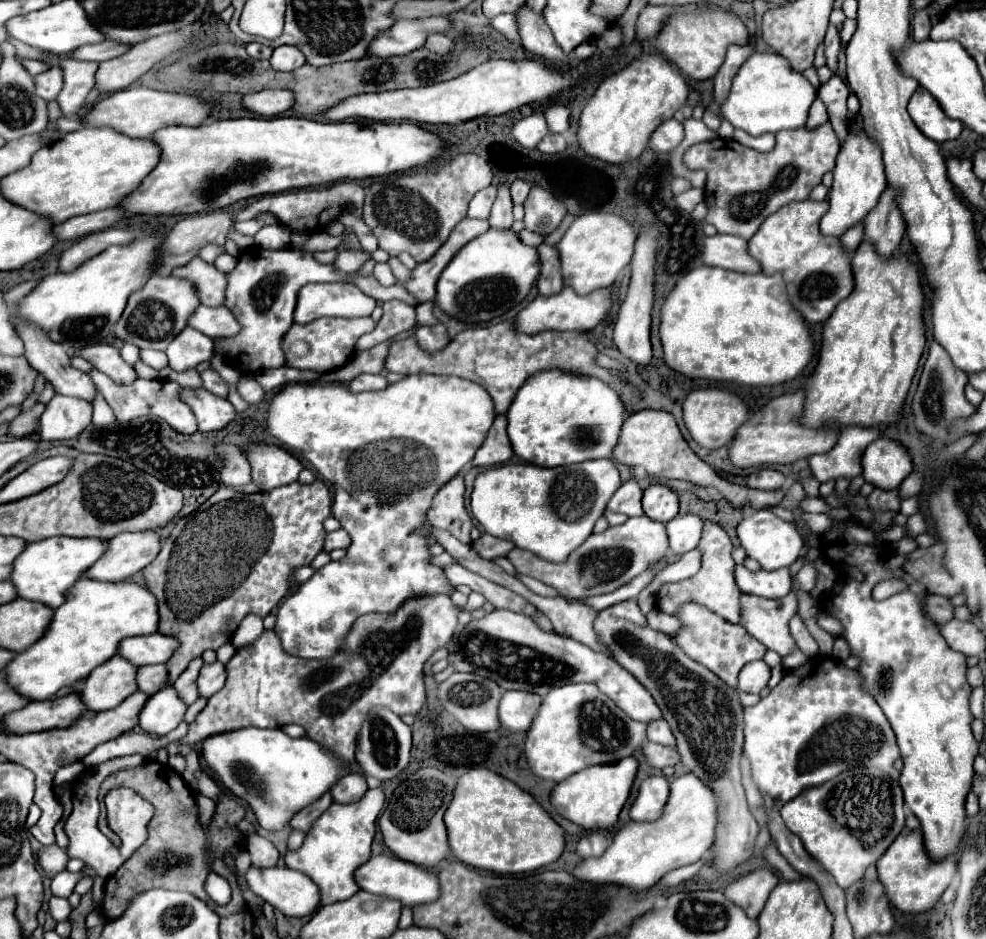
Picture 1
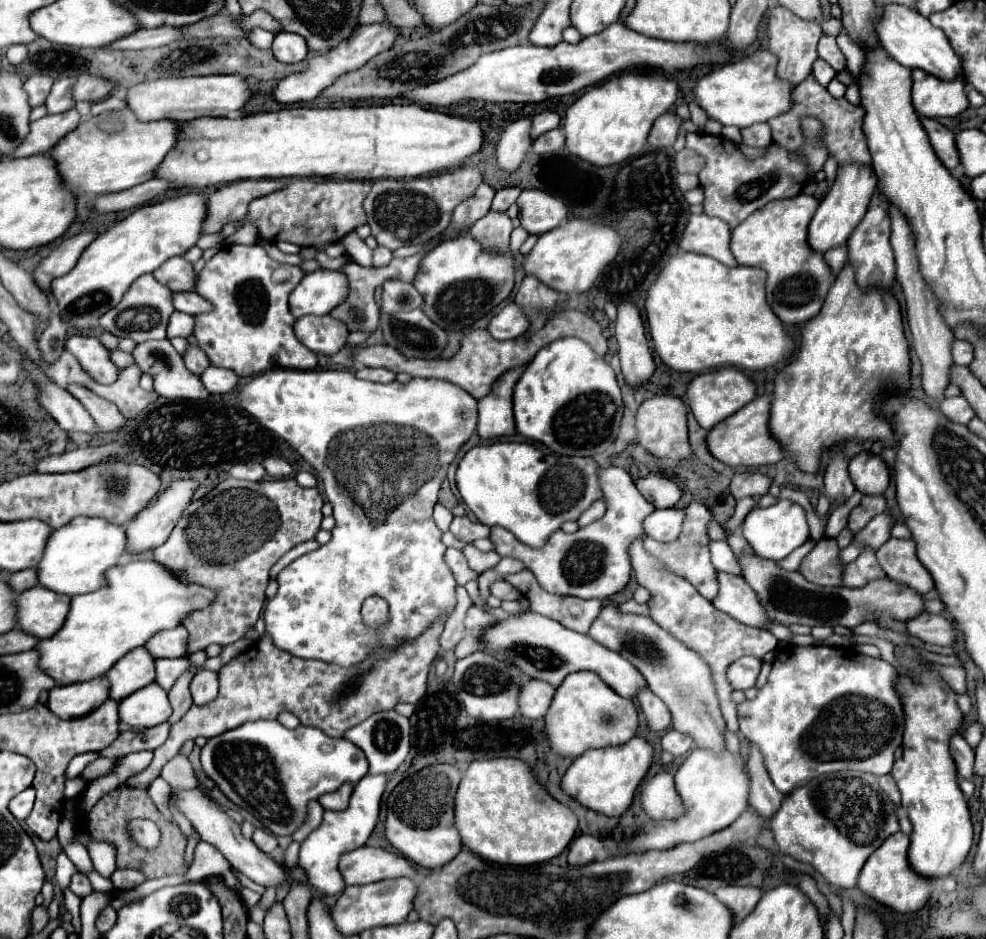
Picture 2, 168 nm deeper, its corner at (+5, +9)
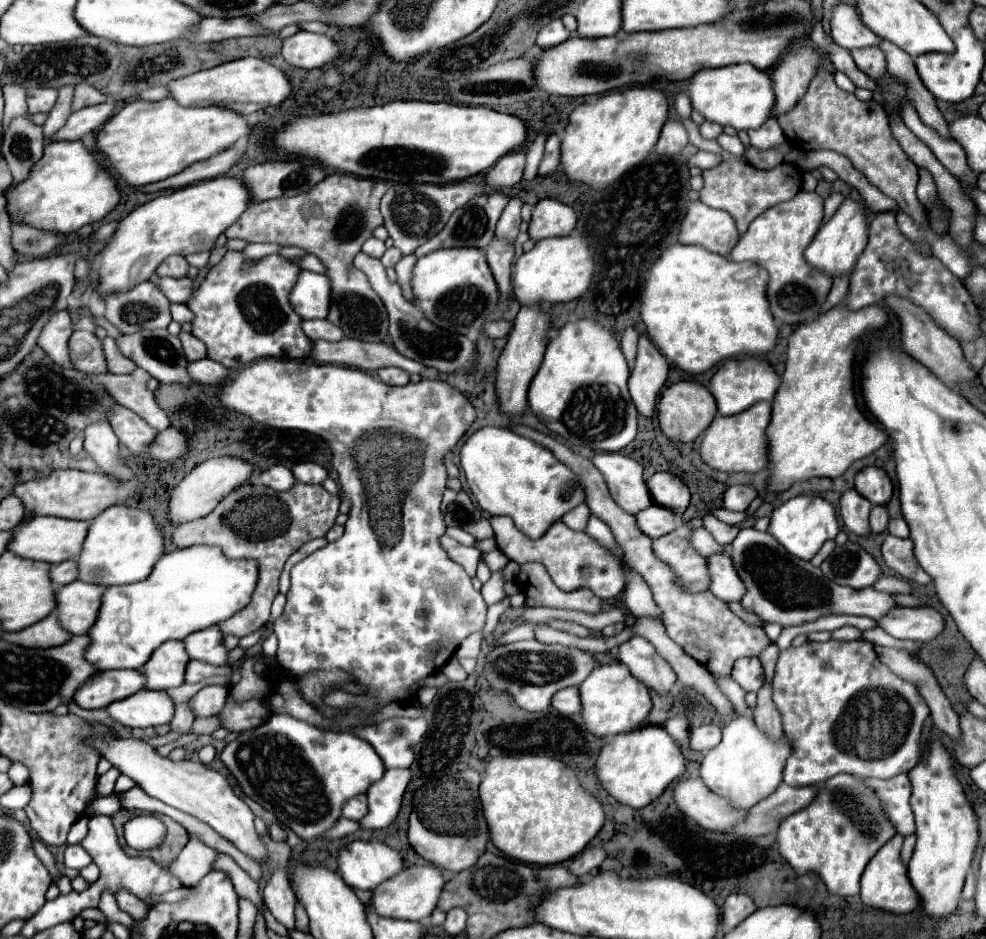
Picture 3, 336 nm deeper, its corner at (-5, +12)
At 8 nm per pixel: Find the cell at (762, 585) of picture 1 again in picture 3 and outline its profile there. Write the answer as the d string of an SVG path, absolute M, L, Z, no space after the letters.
M696 529L690 537L688 537L690 545L696 547L696 551L702 555L702 557L708 557L716 551L728 551L728 547L722 547L720 543L714 541L714 537L706 531L706 529Z

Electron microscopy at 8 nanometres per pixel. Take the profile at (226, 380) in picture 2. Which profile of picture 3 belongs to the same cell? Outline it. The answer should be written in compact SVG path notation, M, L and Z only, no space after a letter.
M208 357L190 361L188 363L188 375L198 381L198 383L208 383L208 385L218 385L228 377L228 369Z

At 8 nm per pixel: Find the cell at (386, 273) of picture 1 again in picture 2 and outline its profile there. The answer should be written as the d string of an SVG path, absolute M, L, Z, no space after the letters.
M350 232L346 234L342 240L340 240L346 248L346 252L350 254L350 258L360 264L360 266L366 266L366 268L372 268L372 250L366 246L364 240L360 240L356 236L356 232Z

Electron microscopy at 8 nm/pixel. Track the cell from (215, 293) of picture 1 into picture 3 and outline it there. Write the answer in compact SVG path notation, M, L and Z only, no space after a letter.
M172 255L168 257L158 269L156 269L156 275L160 277L186 277L186 271L188 271L188 261L182 257L182 255Z

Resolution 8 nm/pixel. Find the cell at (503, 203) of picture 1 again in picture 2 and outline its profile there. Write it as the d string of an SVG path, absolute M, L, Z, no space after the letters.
M490 210L484 218L480 218L470 234L486 248L486 250L506 250L512 232L512 220L506 212Z

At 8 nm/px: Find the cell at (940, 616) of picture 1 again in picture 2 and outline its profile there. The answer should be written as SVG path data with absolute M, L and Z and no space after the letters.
M740 556L738 558L742 566L742 576L744 580L756 590L758 598L762 600L762 606L770 612L770 618L774 618L778 624L806 624L806 626L858 626L866 618L862 610L872 610L874 616L890 614L892 618L898 620L910 620L914 614L924 612L924 598L912 590L908 584L894 582L888 578L872 580L862 588L846 588L846 586L814 586L802 578L800 572L788 572L776 566L774 560L758 558L754 556Z

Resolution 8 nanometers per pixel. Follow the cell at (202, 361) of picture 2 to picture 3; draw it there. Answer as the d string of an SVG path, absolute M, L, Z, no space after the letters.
M180 331L178 339L182 341L182 349L184 349L184 355L186 355L188 361L196 361L196 359L206 357L204 343L200 343L200 339L196 339L192 333L184 333L184 331Z

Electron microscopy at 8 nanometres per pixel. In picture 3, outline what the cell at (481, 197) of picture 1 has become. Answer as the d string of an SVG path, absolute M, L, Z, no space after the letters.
M486 193L486 195L478 195L478 197L470 199L464 207L460 207L460 209L456 209L452 213L450 221L446 223L446 227L438 235L434 235L432 239L428 239L424 245L420 245L414 251L416 257L424 257L430 251L444 249L444 247L476 247L476 249L486 249L488 243L494 237L496 221L498 221L500 213L504 211L506 203L508 203L508 197L502 195L502 193Z

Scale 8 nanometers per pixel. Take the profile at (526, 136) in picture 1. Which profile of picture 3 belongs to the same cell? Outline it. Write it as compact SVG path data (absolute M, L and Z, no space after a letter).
M512 151L504 155L488 173L484 183L488 189L498 191L504 187L514 187L522 179L522 169L524 169L524 151Z

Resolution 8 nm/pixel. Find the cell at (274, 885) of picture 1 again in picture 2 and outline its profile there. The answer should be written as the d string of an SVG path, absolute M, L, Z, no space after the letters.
M194 788L194 790L188 790L188 792L176 792L172 796L176 798L176 806L180 808L180 812L192 822L192 826L196 828L196 832L200 834L200 838L206 840L206 842L210 842L210 844L214 844L222 852L222 856L238 872L242 872L252 882L256 882L260 886L266 886L266 888L268 886L280 888L286 882L286 870L278 862L274 862L268 854L262 854L262 850L258 850L252 840L246 840L240 834L240 826L234 824L234 820L230 820L208 794L202 794L198 788Z

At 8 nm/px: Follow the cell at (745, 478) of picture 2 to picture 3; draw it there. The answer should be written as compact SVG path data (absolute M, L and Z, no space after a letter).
M732 485L722 497L722 505L728 511L746 511L750 501L756 497L756 491L750 485Z

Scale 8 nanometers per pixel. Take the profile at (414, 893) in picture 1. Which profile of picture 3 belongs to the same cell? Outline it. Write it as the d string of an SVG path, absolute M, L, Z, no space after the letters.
M354 839L338 849L338 869L346 885L366 891L402 871L402 857L386 843Z

